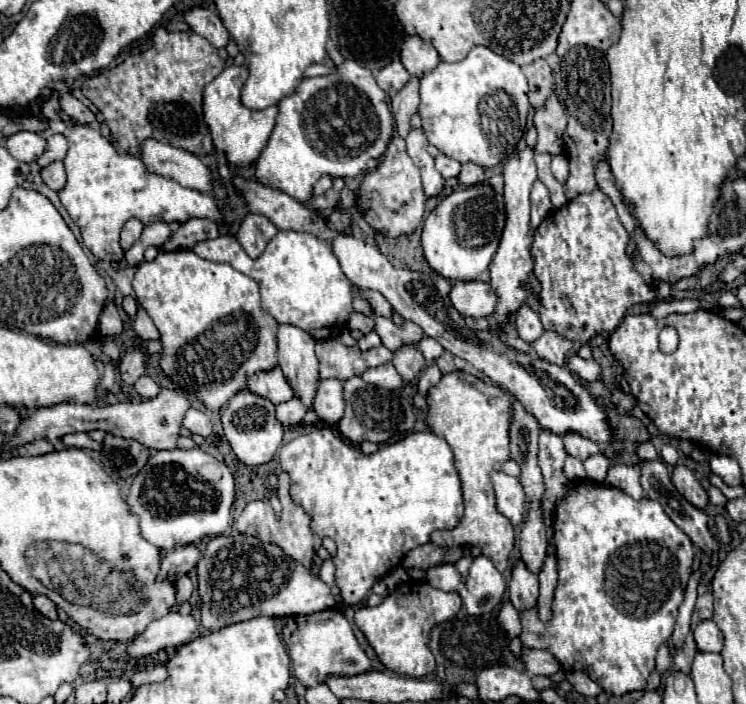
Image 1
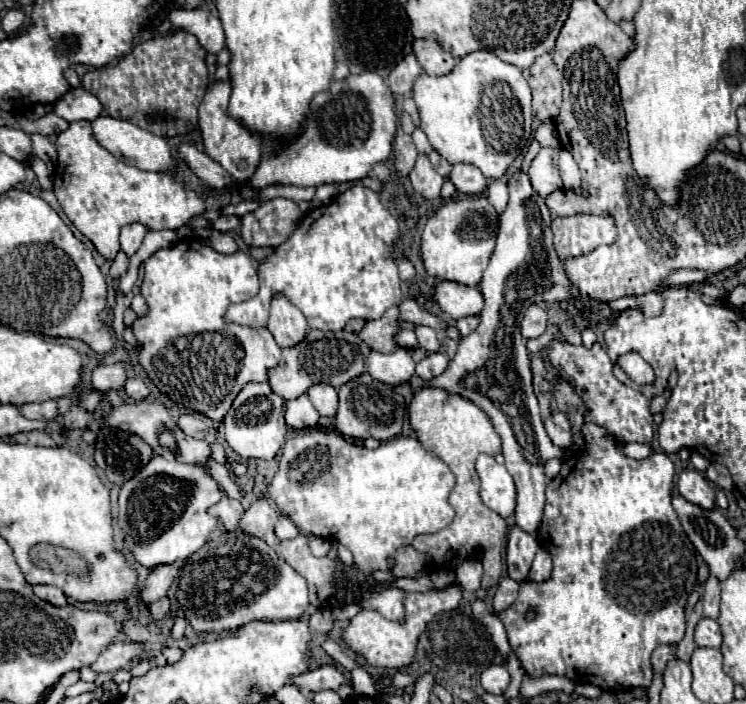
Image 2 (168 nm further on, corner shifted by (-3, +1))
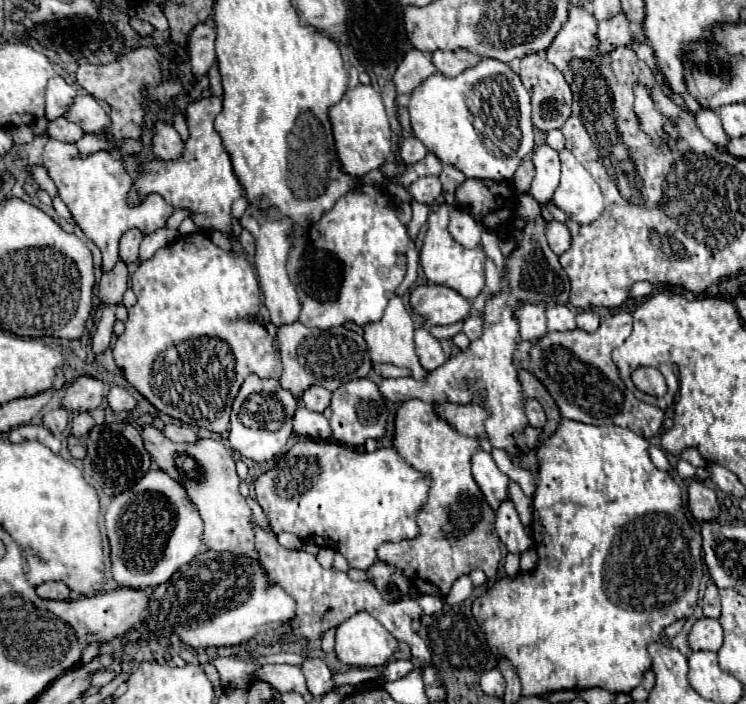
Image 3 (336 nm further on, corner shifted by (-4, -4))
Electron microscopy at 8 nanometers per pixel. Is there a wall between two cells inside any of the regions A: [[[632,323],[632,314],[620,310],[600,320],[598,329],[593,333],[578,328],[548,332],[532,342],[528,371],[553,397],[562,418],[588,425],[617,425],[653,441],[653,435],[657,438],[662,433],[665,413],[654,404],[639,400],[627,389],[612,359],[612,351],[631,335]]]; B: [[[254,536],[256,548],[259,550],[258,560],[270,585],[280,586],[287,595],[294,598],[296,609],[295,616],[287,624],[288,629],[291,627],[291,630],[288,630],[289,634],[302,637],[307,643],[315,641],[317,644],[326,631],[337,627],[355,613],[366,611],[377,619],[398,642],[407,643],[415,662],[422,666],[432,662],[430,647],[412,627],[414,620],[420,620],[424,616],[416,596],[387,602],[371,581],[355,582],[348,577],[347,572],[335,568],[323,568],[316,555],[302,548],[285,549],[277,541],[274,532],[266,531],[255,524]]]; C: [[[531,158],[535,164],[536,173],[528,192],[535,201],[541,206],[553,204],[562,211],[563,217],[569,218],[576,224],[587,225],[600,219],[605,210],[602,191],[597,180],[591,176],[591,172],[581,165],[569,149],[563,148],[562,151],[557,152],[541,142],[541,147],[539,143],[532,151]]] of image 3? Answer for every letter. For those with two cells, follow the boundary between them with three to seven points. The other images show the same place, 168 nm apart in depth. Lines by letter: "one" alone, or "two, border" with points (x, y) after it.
A: one
B: one
C: two, border (559, 152), (559, 181), (548, 203)

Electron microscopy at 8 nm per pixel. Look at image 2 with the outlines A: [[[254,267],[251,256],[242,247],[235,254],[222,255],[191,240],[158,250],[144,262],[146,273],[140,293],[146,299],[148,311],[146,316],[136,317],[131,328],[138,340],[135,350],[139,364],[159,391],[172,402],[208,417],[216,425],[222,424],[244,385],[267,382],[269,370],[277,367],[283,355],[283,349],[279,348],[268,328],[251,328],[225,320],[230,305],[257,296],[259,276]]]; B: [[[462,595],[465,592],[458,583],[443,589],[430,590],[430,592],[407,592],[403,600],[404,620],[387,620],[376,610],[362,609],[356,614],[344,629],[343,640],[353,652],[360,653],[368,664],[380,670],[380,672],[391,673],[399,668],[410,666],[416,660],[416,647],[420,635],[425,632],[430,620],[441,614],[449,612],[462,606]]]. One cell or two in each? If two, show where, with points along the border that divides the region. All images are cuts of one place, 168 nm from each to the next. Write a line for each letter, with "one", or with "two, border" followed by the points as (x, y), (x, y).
A: one
B: one

